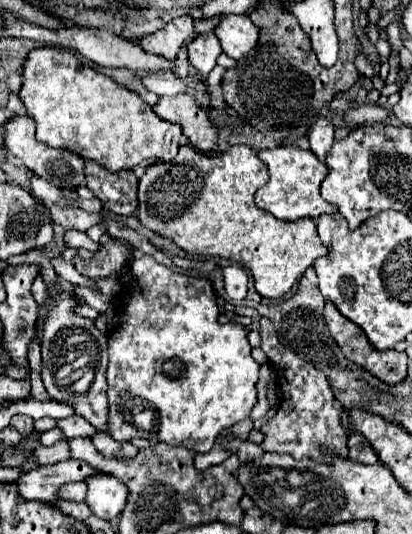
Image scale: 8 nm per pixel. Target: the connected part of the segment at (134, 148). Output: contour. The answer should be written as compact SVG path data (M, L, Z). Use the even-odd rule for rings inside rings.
M38 47L32 49L24 63L24 83L20 89L20 99L28 109L28 115L36 121L36 139L50 145L78 153L84 159L100 163L104 169L118 173L130 169L146 169L154 163L172 161L178 153L182 141L182 129L176 123L160 119L154 109L140 99L138 93L118 85L112 77L106 77L92 67L80 63L70 51L58 47Z

